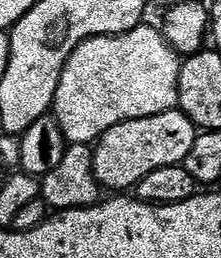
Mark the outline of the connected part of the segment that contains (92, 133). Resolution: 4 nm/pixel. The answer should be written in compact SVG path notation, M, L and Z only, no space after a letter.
M139 26L125 36L93 36L68 58L52 115L70 144L93 145L112 126L178 108L180 56L159 29Z

